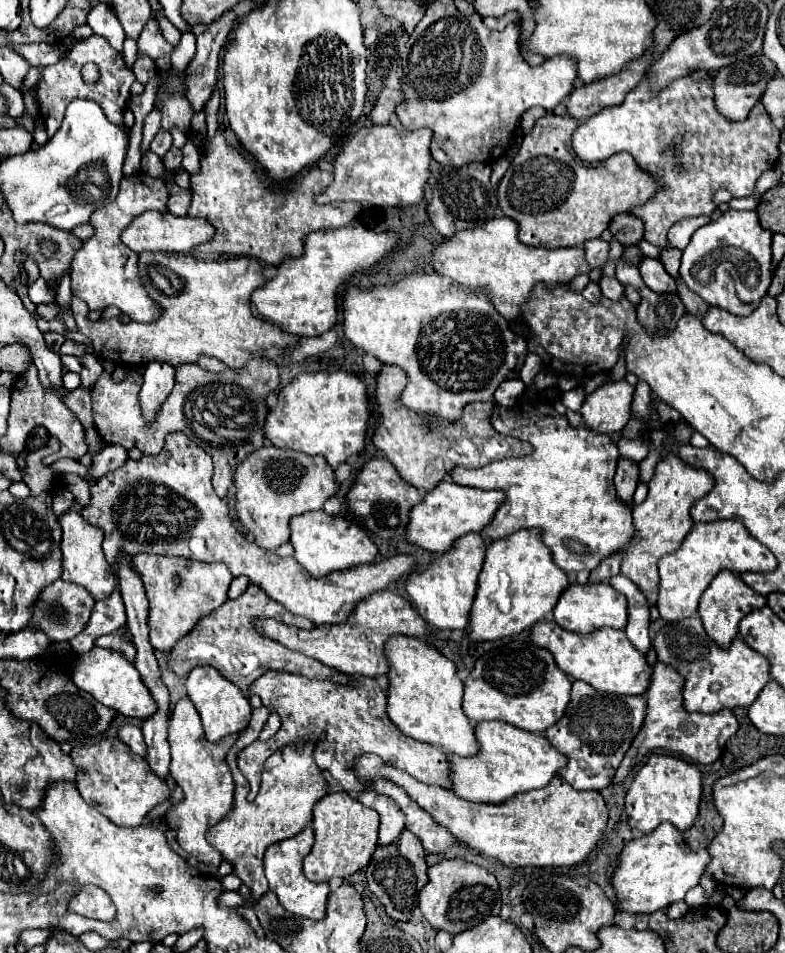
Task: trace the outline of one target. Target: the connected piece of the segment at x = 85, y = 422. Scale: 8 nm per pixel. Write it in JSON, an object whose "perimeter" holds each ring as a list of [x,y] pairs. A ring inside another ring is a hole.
{"perimeter":[[[76,388],[76,390],[68,392],[66,398],[64,398],[64,404],[76,414],[76,418],[82,422],[82,426],[86,430],[96,428],[94,420],[92,420],[92,406],[90,406],[90,394],[88,394],[88,390]]]}

